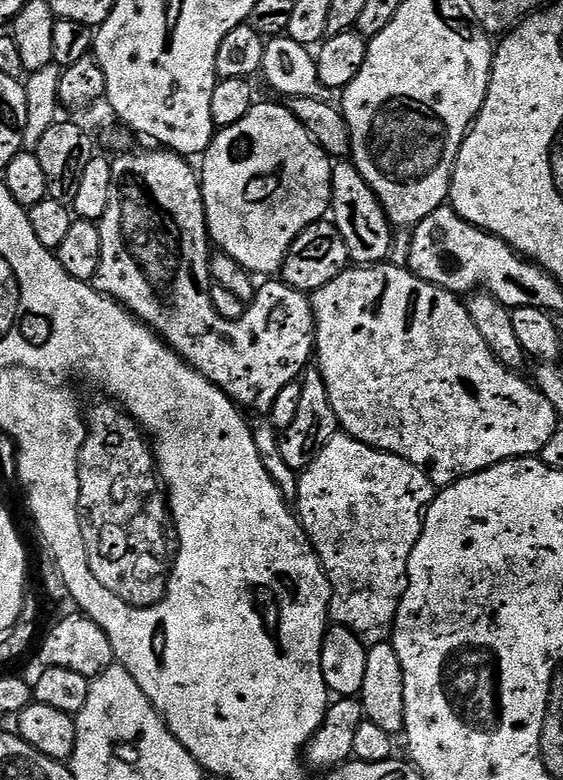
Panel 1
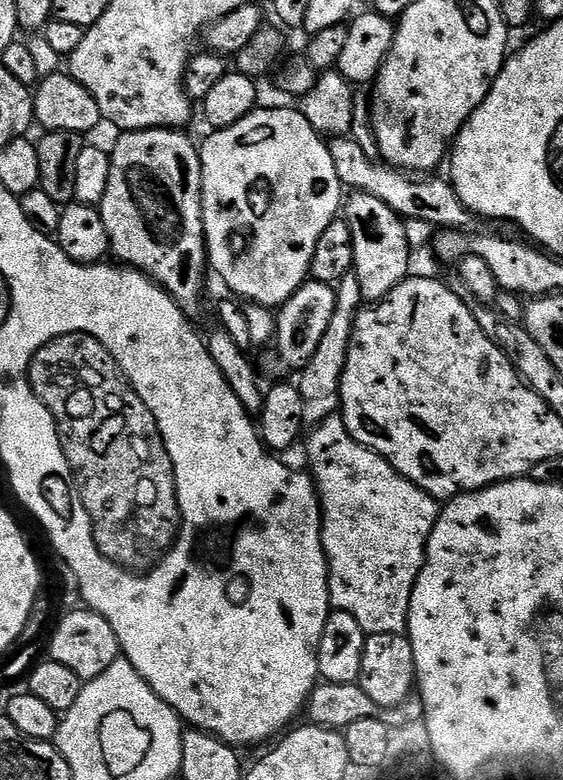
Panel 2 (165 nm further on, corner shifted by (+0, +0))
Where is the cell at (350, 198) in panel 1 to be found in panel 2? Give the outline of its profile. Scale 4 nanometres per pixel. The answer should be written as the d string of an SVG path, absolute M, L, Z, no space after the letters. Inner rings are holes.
M352 192L347 197L346 219L354 242L354 275L358 278L358 284L362 286L362 298L370 304L379 303L410 275L408 267L412 264L412 248L408 245L408 232L404 229L405 221L397 212L390 210L386 202L365 192Z

